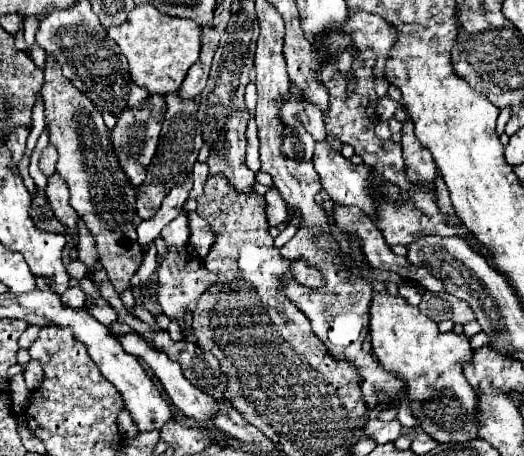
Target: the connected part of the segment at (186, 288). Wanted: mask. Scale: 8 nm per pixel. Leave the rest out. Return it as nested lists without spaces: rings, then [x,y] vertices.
[[[186,242],[186,246],[168,246],[168,252],[162,258],[162,264],[158,268],[158,304],[162,306],[162,312],[170,320],[176,320],[180,324],[182,332],[192,332],[192,326],[184,322],[184,314],[194,312],[202,292],[206,292],[206,288],[210,288],[216,282],[218,282],[218,276],[204,268],[204,262],[200,260],[196,248],[190,242]]]

